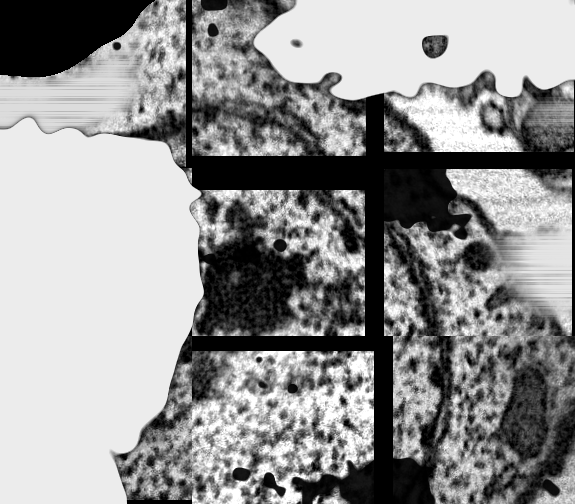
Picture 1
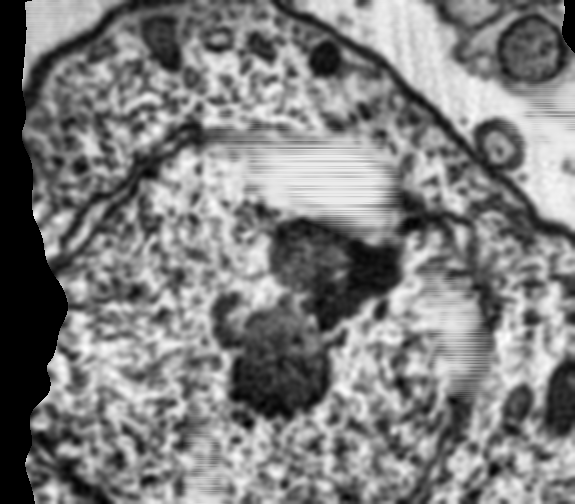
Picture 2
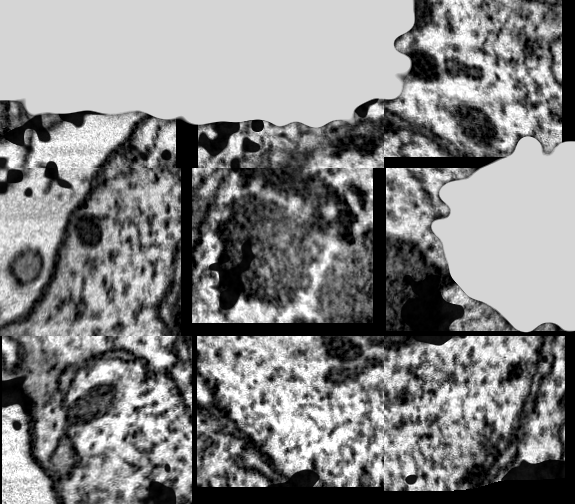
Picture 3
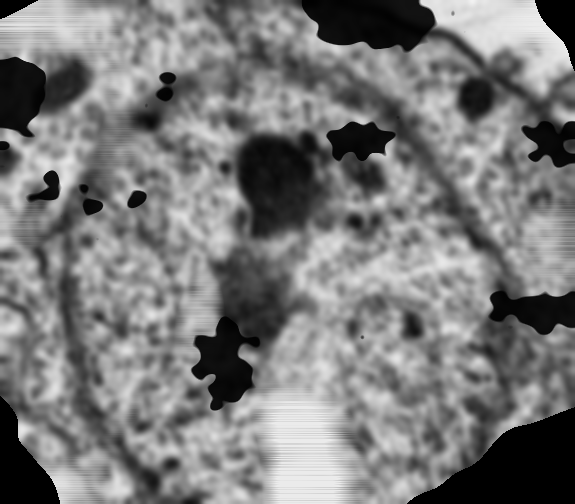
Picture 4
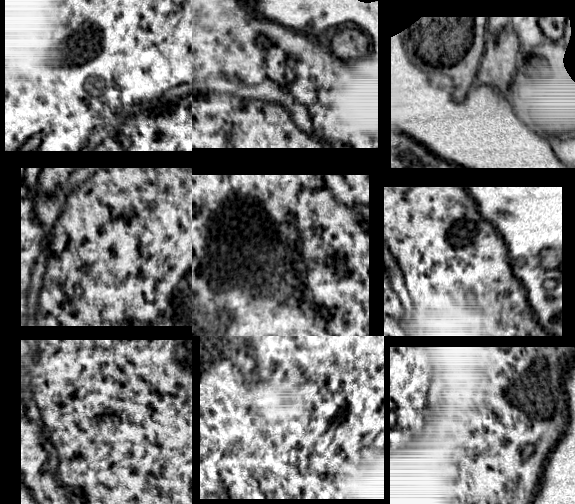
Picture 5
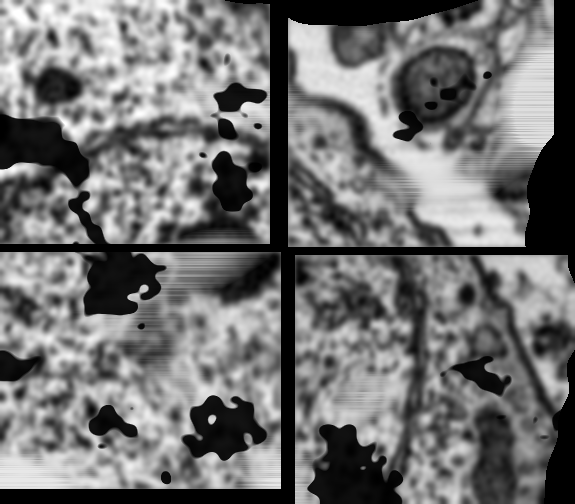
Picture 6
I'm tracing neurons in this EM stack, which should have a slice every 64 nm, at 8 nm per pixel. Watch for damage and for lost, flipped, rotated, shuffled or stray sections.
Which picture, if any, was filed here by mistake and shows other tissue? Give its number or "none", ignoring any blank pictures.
none

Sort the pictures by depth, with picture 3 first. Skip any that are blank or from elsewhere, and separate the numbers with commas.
3, 2, 5, 4, 1, 6

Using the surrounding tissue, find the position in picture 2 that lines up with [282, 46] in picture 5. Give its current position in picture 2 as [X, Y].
[506, 203]

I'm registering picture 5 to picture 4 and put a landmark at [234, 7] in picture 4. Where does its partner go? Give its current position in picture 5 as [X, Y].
[279, 26]

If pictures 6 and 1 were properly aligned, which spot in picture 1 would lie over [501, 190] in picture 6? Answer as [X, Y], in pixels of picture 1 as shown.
[536, 145]

